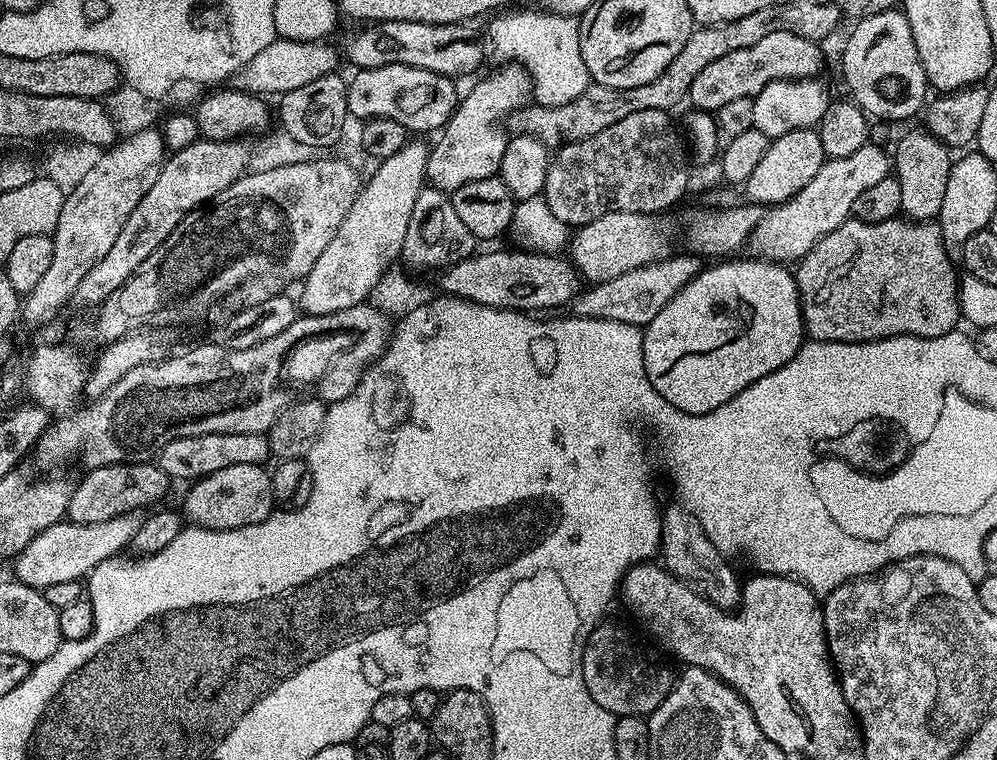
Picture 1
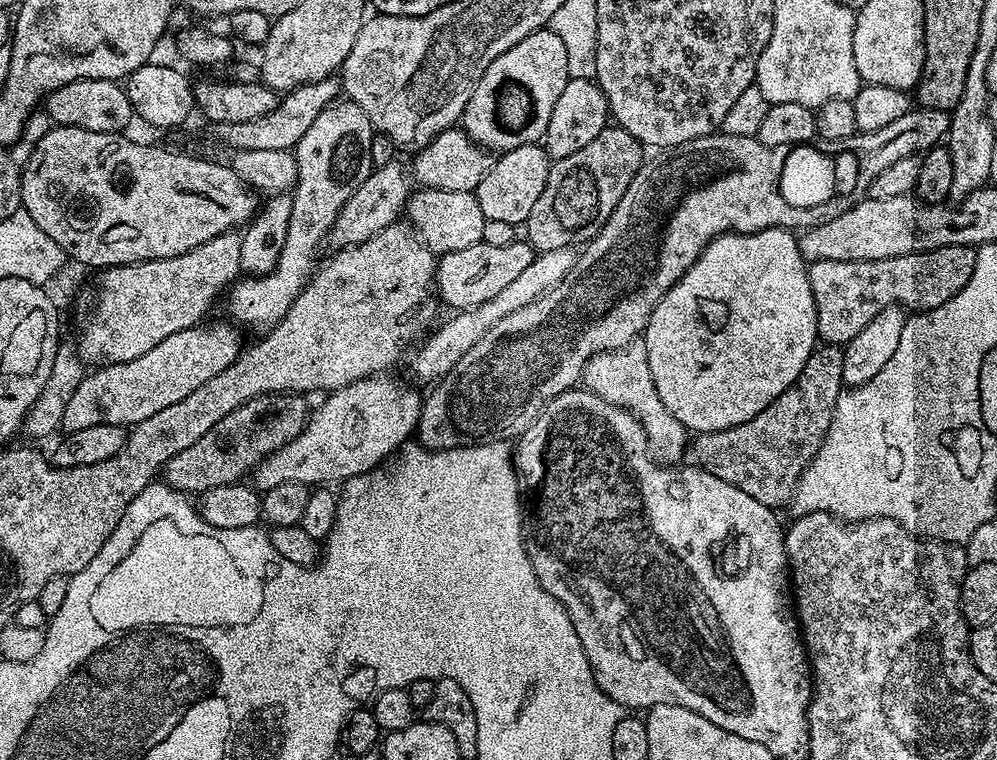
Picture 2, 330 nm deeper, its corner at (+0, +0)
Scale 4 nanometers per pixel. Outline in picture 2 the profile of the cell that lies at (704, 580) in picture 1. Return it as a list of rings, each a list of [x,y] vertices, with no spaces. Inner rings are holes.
[[[637,338],[631,344],[618,350],[610,350],[590,358],[584,367],[583,387],[598,394],[606,402],[625,408],[642,426],[648,443],[648,453],[661,466],[676,466],[690,448],[690,433],[687,428],[662,406],[658,390],[654,387],[654,377],[650,375],[650,358],[646,358],[643,339]]]

